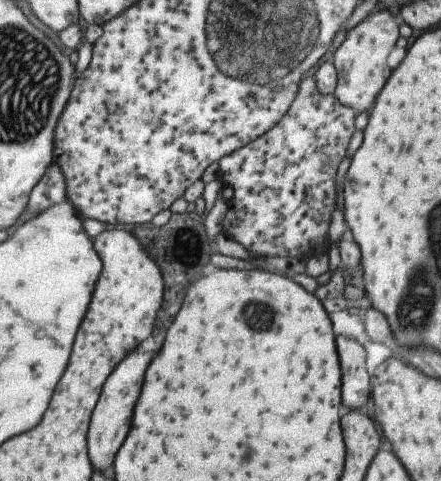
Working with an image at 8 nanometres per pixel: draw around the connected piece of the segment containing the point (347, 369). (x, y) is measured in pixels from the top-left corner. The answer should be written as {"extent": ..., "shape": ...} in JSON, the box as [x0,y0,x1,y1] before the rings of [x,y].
{"extent":[336,337,370,409],"shape":[[[338,337],[336,349],[342,369],[342,405],[346,409],[360,409],[370,395],[370,381],[364,369],[365,348],[356,340]]]}

